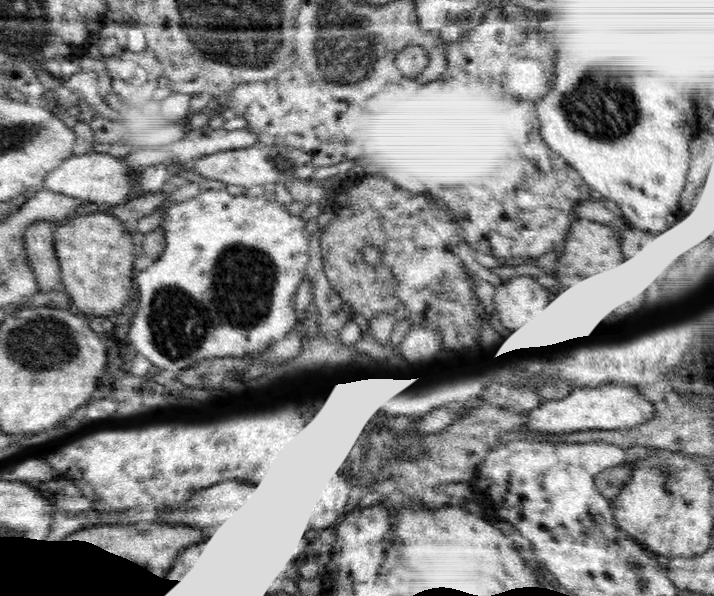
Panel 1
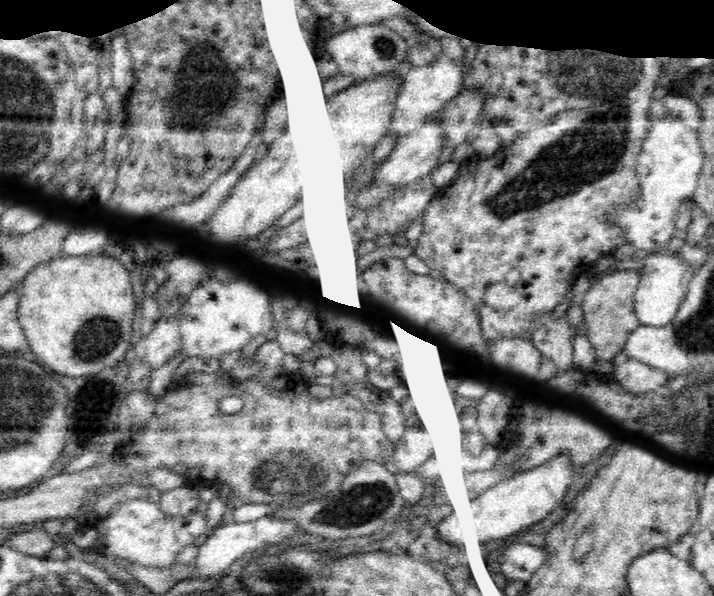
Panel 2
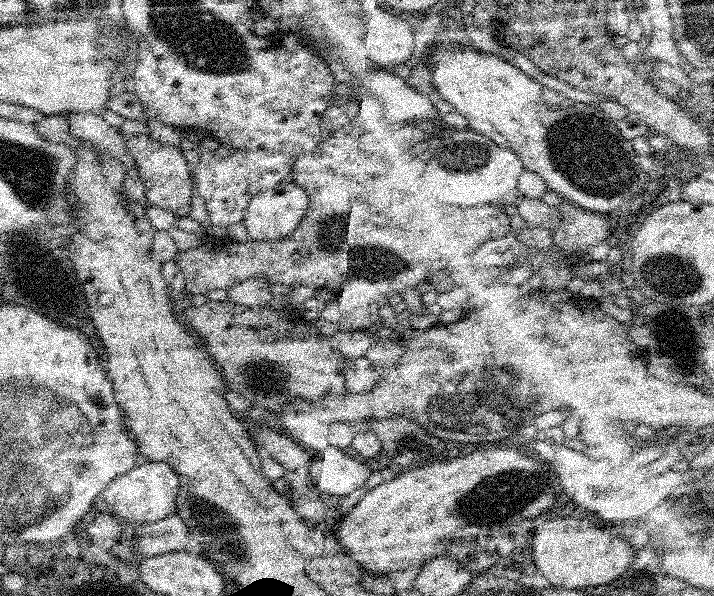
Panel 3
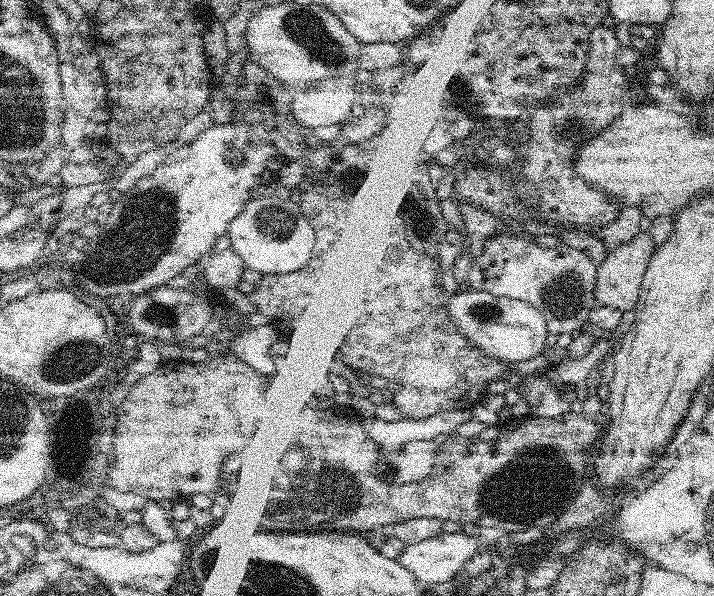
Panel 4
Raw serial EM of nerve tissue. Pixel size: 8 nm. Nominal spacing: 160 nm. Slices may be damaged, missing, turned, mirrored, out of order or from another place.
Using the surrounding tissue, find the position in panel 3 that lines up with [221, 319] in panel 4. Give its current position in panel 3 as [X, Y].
[523, 251]

